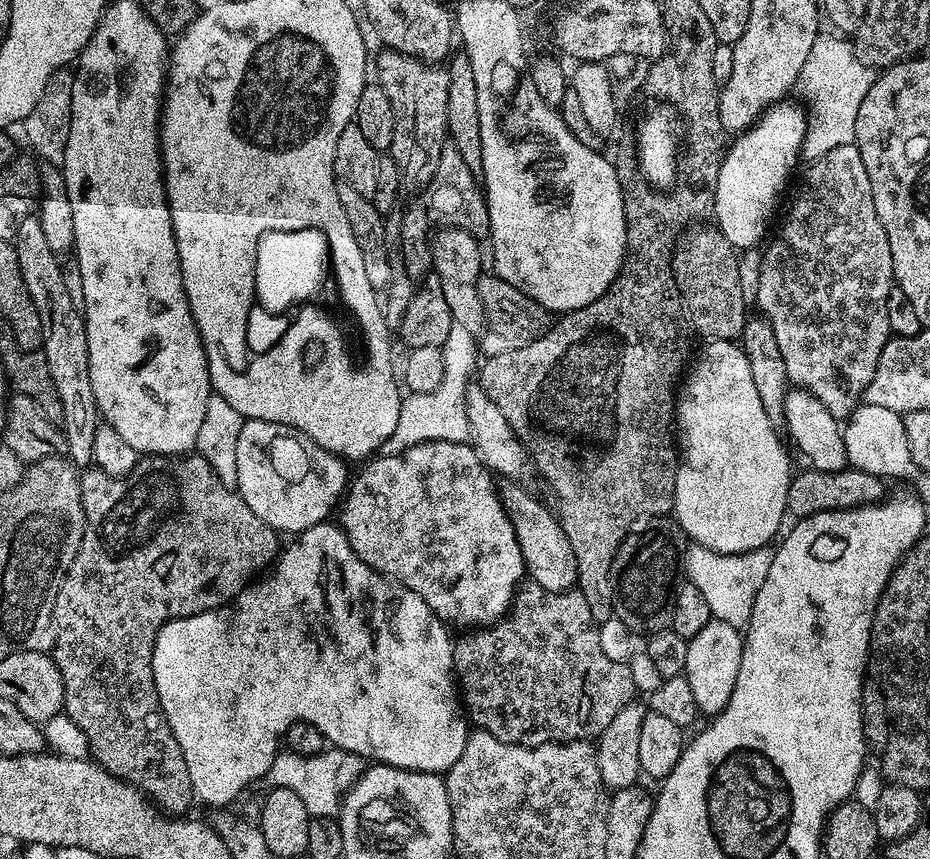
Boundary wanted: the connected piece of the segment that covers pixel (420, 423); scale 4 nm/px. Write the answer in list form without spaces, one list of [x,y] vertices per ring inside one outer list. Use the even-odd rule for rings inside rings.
[[[453,323],[443,349],[446,374],[442,376],[442,382],[438,382],[434,390],[414,392],[401,399],[398,426],[394,426],[394,434],[390,434],[388,441],[382,445],[379,455],[400,456],[422,442],[445,440],[462,444],[469,439],[466,398],[478,368],[478,340],[473,332],[466,330],[466,326]]]

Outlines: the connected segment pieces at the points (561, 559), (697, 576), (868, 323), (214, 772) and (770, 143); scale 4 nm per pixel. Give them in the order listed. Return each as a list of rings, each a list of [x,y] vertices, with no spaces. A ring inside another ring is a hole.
[[[512,482],[507,485],[508,487],[508,504],[512,507],[512,524],[516,527],[516,532],[514,532],[514,538],[520,544],[520,547],[524,550],[524,561],[526,563],[526,570],[527,573],[531,576],[531,579],[536,583],[538,586],[542,586],[546,590],[550,590],[551,592],[567,592],[569,590],[575,589],[577,587],[580,574],[578,570],[578,562],[574,556],[574,546],[570,546],[570,538],[566,538],[566,534],[564,533],[564,525],[560,523],[557,513],[553,511],[551,507],[548,508],[546,505],[543,504],[540,500],[535,500],[534,497],[531,496],[530,493],[527,492],[527,487],[521,486],[519,483]]]
[[[692,542],[682,557],[682,568],[687,583],[698,586],[710,602],[713,617],[739,625],[752,619],[750,602],[758,598],[758,590],[762,590],[762,582],[766,582],[766,574],[770,574],[772,554],[771,547],[756,548],[752,552],[716,552],[705,544]]]
[[[853,142],[850,144],[843,144],[842,146],[838,146],[834,150],[827,152],[825,156],[813,159],[811,163],[812,165],[809,166],[808,173],[806,173],[804,176],[804,185],[801,186],[800,193],[797,194],[796,201],[793,202],[792,209],[790,209],[788,212],[788,221],[786,221],[785,224],[780,228],[780,237],[778,237],[777,240],[774,241],[768,249],[763,249],[762,255],[760,257],[758,294],[756,295],[754,304],[755,307],[758,306],[762,311],[764,311],[761,313],[764,313],[766,315],[766,319],[769,320],[769,322],[772,324],[774,334],[778,338],[778,346],[782,346],[782,356],[786,358],[786,370],[788,371],[791,383],[796,386],[801,386],[803,389],[812,392],[813,395],[821,400],[822,404],[826,406],[827,410],[837,418],[847,418],[852,415],[852,412],[855,411],[857,405],[861,403],[862,397],[865,395],[865,393],[867,393],[868,387],[870,386],[872,379],[874,378],[876,371],[878,370],[878,364],[880,362],[880,359],[882,358],[882,352],[886,345],[888,345],[889,340],[891,340],[894,335],[894,312],[891,307],[888,309],[888,303],[890,303],[892,300],[892,288],[894,292],[894,281],[896,279],[894,270],[894,258],[892,257],[892,246],[894,241],[884,223],[883,218],[880,217],[880,211],[878,210],[878,206],[876,205],[876,195],[874,194],[874,186],[871,182],[871,176],[866,168],[866,162],[862,160],[860,148],[856,143]]]
[[[339,523],[315,524],[299,533],[293,540],[296,541],[281,554],[280,561],[272,573],[269,571],[259,582],[249,584],[237,594],[235,600],[225,604],[223,608],[214,608],[187,619],[166,622],[154,642],[152,669],[160,695],[160,705],[170,722],[170,730],[174,730],[174,738],[178,738],[178,746],[182,746],[184,751],[186,766],[192,779],[192,791],[199,803],[201,800],[204,804],[216,804],[212,806],[231,805],[228,803],[235,796],[242,795],[255,780],[263,781],[276,753],[281,751],[282,741],[287,737],[290,726],[299,720],[318,726],[325,741],[340,748],[345,754],[355,754],[361,758],[373,756],[373,761],[395,768],[409,768],[415,772],[447,773],[448,769],[454,766],[454,762],[462,758],[462,750],[466,750],[470,720],[458,691],[458,681],[452,663],[454,640],[451,635],[448,637],[449,625],[433,616],[426,601],[414,594],[414,590],[366,566],[366,562],[362,562],[362,558],[358,558],[358,554],[354,552],[354,546],[348,541]]]
[[[796,104],[772,105],[751,128],[727,149],[718,174],[714,209],[715,223],[727,234],[737,250],[752,250],[768,232],[768,223],[780,204],[780,195],[800,160],[804,138],[808,134],[808,116]]]

